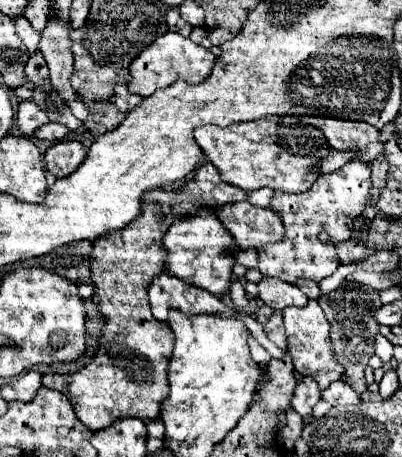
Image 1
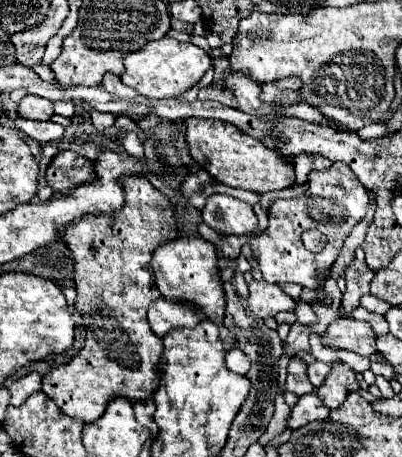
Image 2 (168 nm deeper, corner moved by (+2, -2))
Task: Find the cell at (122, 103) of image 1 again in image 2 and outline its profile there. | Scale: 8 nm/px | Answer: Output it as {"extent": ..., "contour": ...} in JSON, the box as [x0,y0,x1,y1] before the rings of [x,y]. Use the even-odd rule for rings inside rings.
{"extent":[102,73,138,99],"contour":[[[106,73],[106,75],[104,75],[102,87],[104,87],[108,93],[118,95],[118,97],[124,97],[124,99],[132,99],[132,97],[136,97],[136,95],[138,95],[134,89],[126,87],[126,85],[120,81],[120,77],[118,77],[118,75],[114,75],[114,73]]]}

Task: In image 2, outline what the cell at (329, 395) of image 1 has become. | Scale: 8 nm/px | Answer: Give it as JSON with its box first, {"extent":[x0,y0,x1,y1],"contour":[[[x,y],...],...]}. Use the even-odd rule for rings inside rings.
{"extent":[286,393,328,429],"contour":[[[310,393],[310,395],[302,395],[298,399],[298,403],[292,407],[292,413],[286,421],[286,427],[300,429],[312,421],[326,419],[326,417],[328,417],[328,409],[322,405],[322,401],[318,401],[316,393]]]}

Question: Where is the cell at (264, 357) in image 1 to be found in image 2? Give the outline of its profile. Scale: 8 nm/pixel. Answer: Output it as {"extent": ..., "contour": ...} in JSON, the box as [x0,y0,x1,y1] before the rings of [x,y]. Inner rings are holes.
{"extent":[226,347,250,375],"contour":[[[234,347],[232,351],[226,353],[226,367],[228,367],[230,371],[238,373],[238,375],[246,375],[248,369],[250,369],[250,361],[248,361],[248,357],[246,357],[242,351],[238,351],[238,349]]]}

